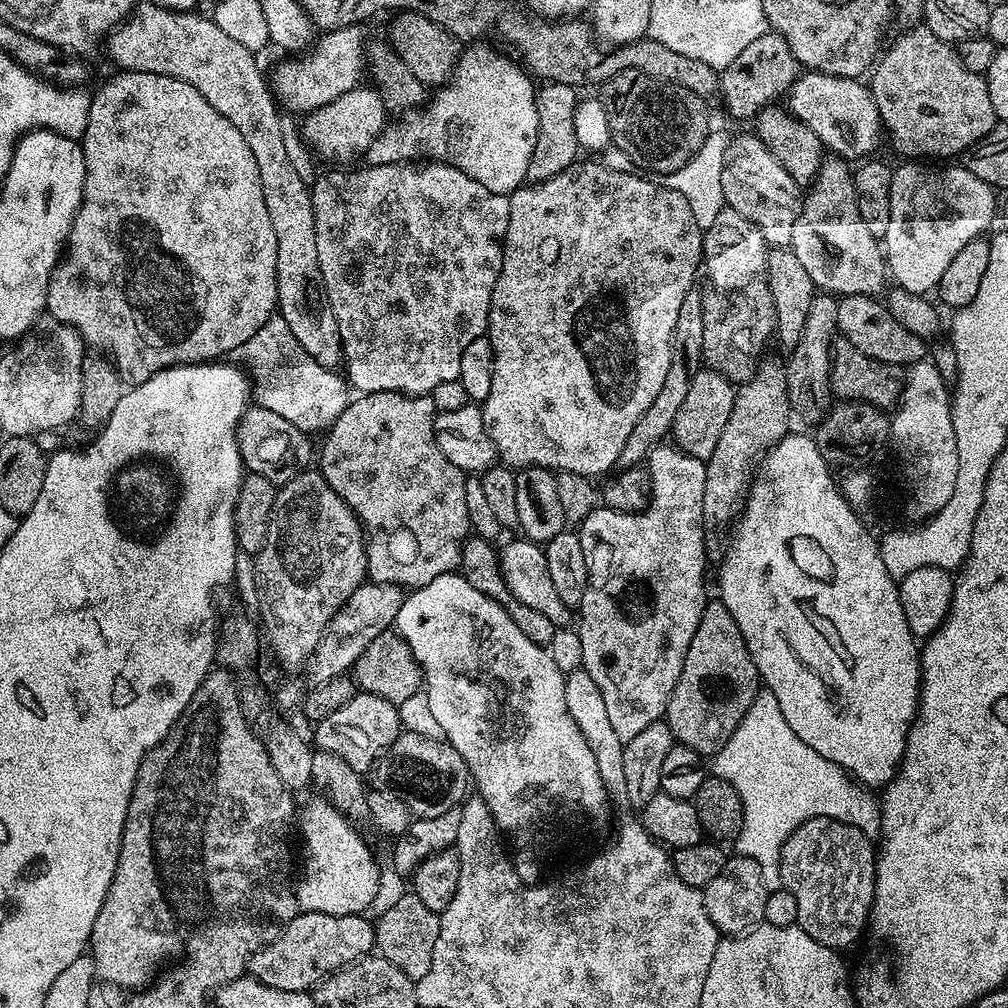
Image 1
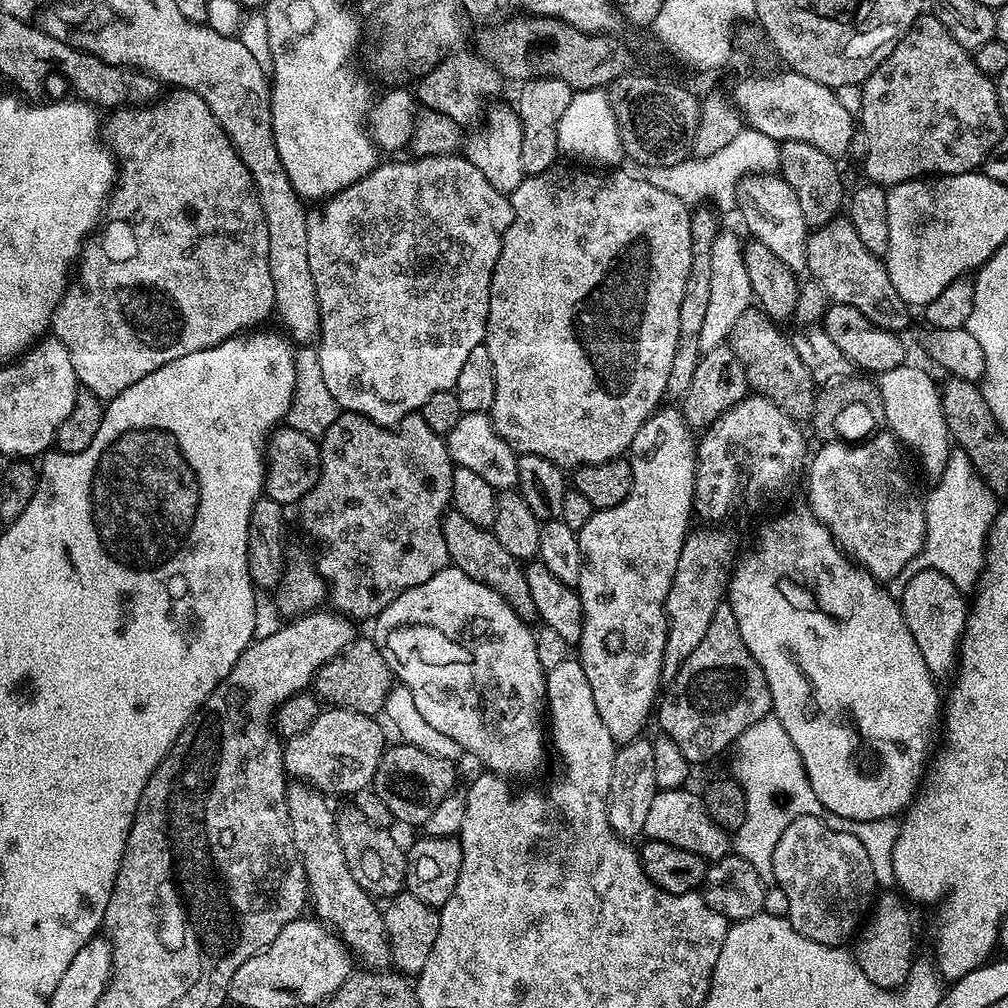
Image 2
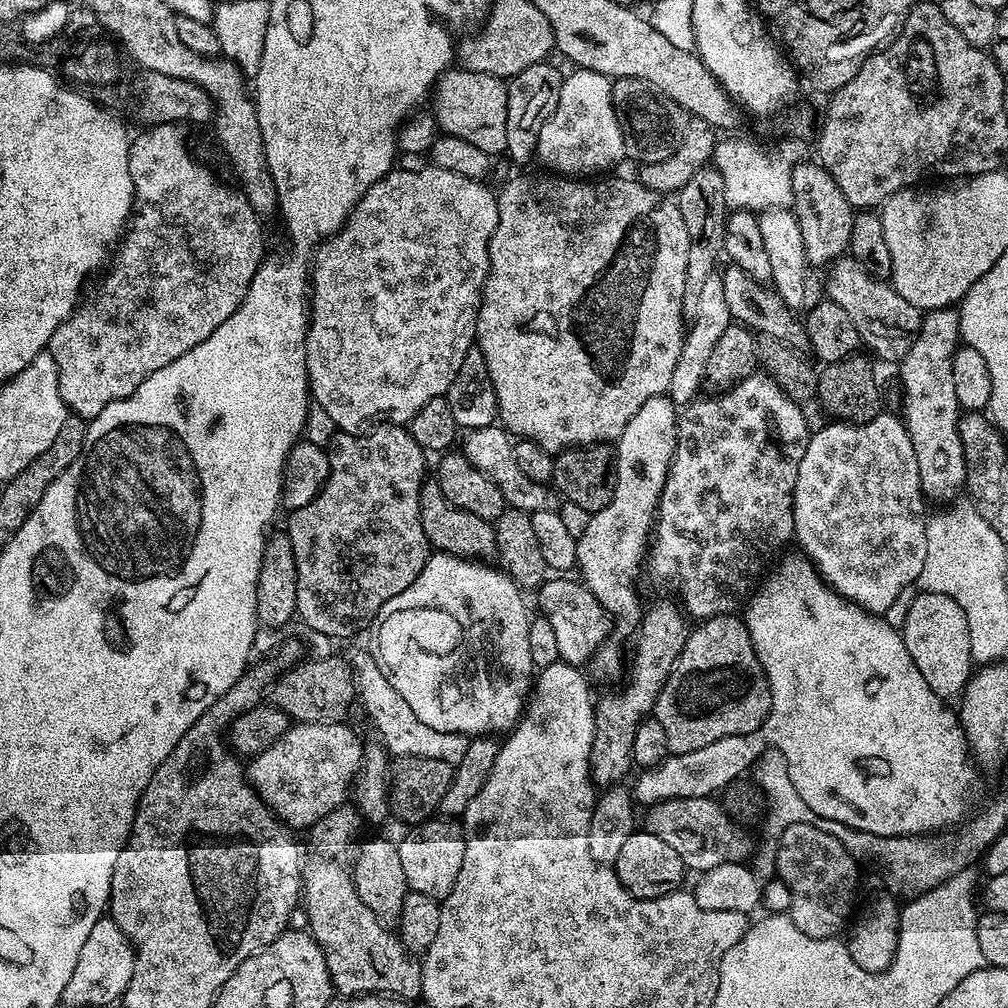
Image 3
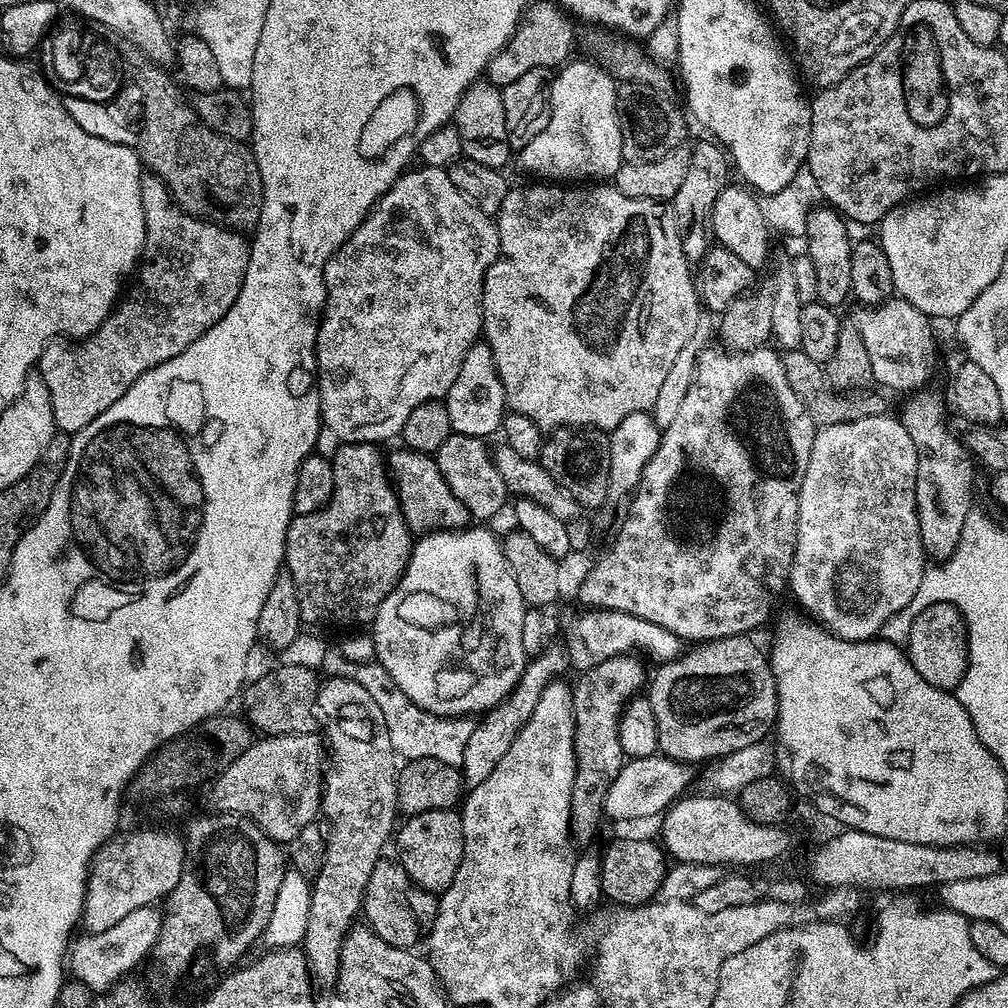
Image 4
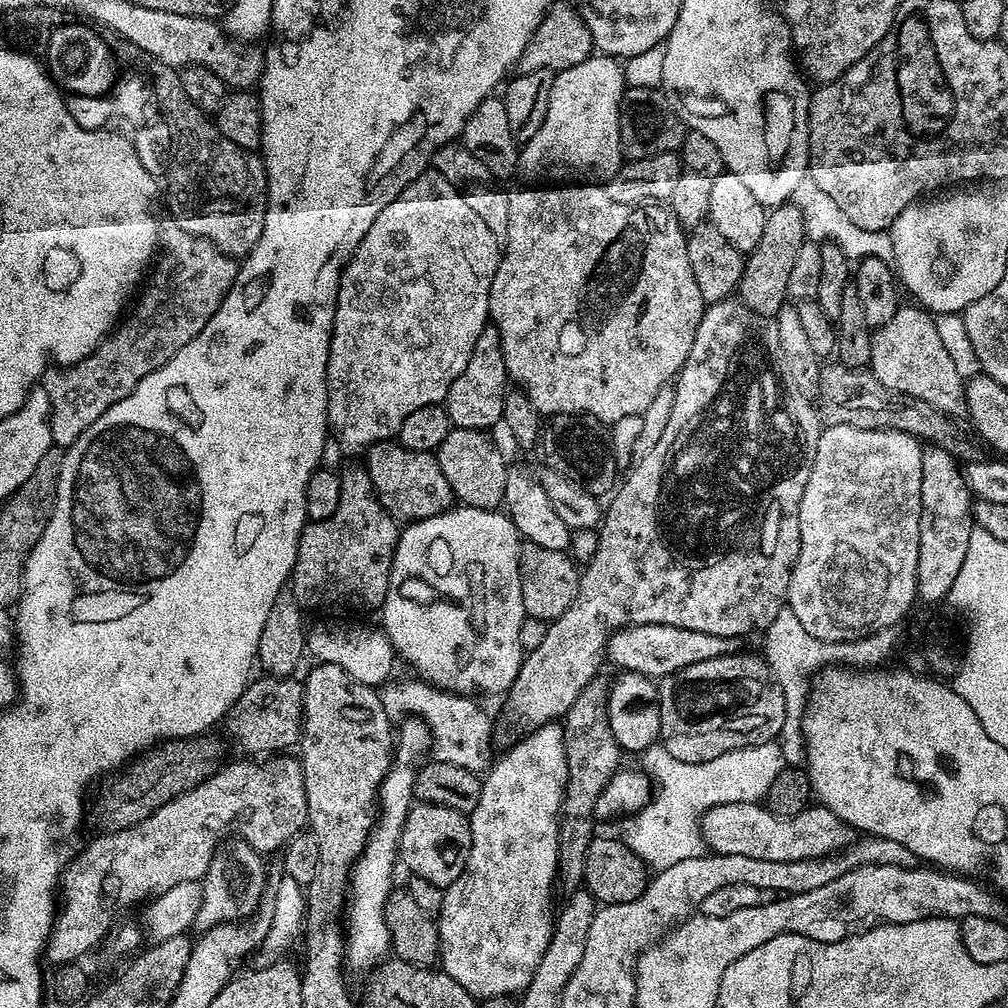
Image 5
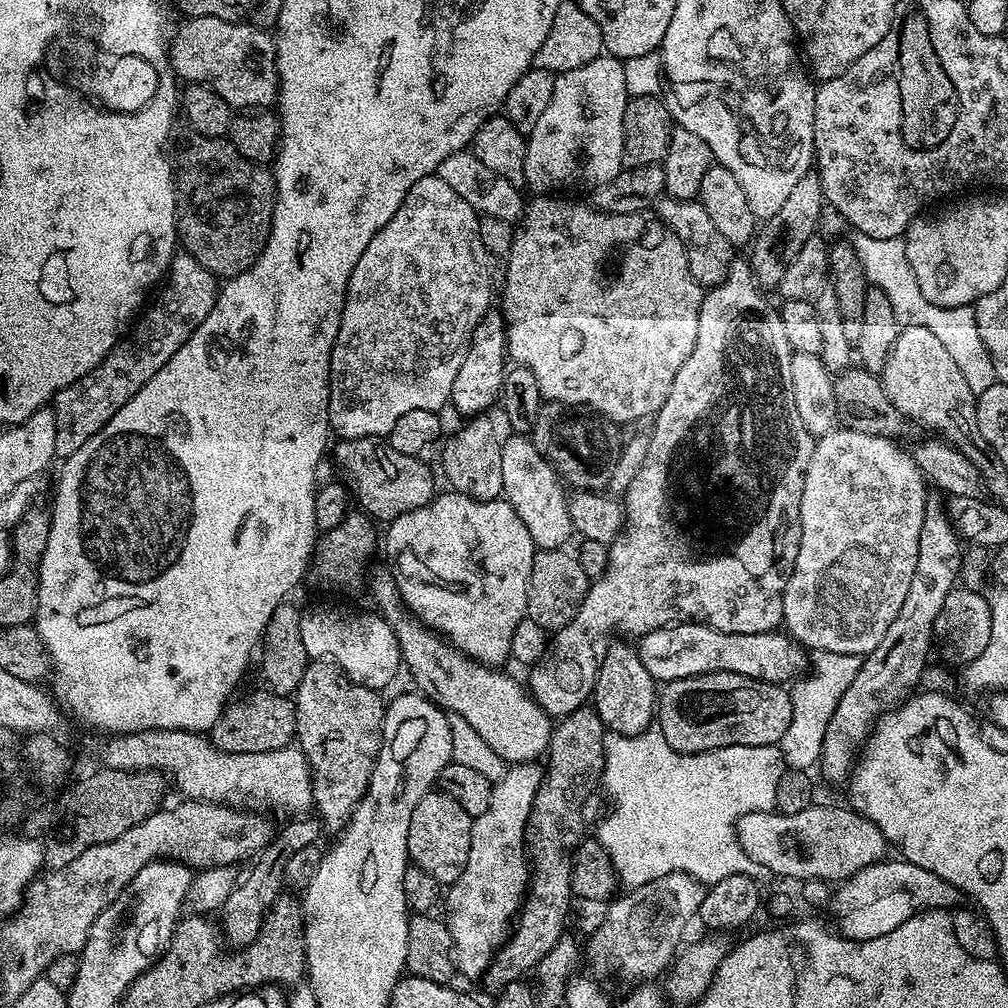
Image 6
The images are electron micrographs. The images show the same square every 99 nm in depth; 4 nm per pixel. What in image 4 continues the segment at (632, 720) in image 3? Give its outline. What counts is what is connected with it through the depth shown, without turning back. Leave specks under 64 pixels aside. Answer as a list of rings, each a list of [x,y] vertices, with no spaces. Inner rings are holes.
[[[639,655],[615,656],[598,666],[587,669],[584,676],[574,684],[572,705],[574,706],[574,750],[576,751],[576,777],[572,791],[573,841],[588,846],[596,836],[600,819],[605,819],[604,803],[611,783],[622,770],[626,757],[619,741],[618,726],[624,706],[645,687],[645,661]]]

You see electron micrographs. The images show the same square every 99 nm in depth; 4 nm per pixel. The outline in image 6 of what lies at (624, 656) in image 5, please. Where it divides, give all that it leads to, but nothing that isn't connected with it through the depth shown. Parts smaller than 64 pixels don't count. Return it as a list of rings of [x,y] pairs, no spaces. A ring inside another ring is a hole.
[[[672,624],[639,637],[638,651],[642,666],[650,670],[657,682],[711,672],[733,672],[763,680],[765,684],[784,686],[805,675],[810,658],[796,640],[781,634],[778,630],[762,634],[726,634],[714,630],[708,624]]]

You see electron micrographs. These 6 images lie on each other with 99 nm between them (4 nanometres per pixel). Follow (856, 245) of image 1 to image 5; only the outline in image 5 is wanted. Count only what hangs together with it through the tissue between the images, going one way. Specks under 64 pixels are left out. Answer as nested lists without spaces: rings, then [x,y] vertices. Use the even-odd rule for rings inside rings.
[[[901,306],[894,318],[872,334],[872,362],[870,370],[893,394],[910,396],[913,400],[934,406],[945,416],[960,418],[965,415],[965,381],[954,366],[954,358],[938,335],[935,319],[919,306]]]

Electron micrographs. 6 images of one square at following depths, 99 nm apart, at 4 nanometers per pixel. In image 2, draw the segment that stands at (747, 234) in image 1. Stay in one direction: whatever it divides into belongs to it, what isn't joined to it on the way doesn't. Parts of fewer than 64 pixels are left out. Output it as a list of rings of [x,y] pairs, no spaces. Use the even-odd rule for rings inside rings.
[[[728,230],[720,231],[714,238],[714,246],[710,250],[710,303],[706,309],[706,318],[702,321],[701,335],[698,337],[698,346],[701,353],[709,352],[725,344],[729,333],[734,328],[734,322],[738,322],[738,318],[742,318],[745,310],[753,307],[754,297],[750,286],[750,274],[746,274],[744,245],[745,241],[743,239],[739,240],[734,233],[728,232]]]

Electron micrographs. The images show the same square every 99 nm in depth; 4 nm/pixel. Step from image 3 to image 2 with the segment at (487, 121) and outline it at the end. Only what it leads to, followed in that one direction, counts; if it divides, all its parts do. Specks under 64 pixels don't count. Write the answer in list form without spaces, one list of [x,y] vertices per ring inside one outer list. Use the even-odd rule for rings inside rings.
[[[464,50],[457,51],[444,59],[441,59],[435,68],[431,68],[429,72],[419,77],[419,103],[424,108],[444,114],[455,124],[467,126],[480,111],[480,115],[485,111],[486,105],[489,103],[489,101],[487,102],[488,96],[499,94],[500,84],[502,85],[501,74],[498,70],[494,70],[492,63],[485,60],[483,56],[479,54],[467,56]]]

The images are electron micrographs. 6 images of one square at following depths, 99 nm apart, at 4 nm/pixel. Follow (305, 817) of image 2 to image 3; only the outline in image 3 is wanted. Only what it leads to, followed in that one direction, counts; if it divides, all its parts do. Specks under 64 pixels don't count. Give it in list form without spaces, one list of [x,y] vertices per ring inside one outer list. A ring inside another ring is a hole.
[[[315,858],[302,868],[302,912],[308,915],[307,931],[324,951],[326,966],[330,970],[332,987],[341,997],[383,994],[409,1002],[419,1001],[422,996],[421,961],[404,949],[399,935],[389,925],[381,924],[373,910],[362,902],[355,889],[353,873],[344,869],[336,858]]]

